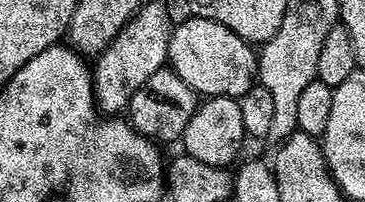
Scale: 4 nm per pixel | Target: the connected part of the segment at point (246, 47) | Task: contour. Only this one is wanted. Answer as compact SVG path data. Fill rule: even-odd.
M188 16L172 26L169 35L168 64L177 72L179 79L187 83L199 95L205 97L236 97L240 99L257 77L258 54L250 42L245 41L235 31L223 27L223 23L215 23L206 17Z

